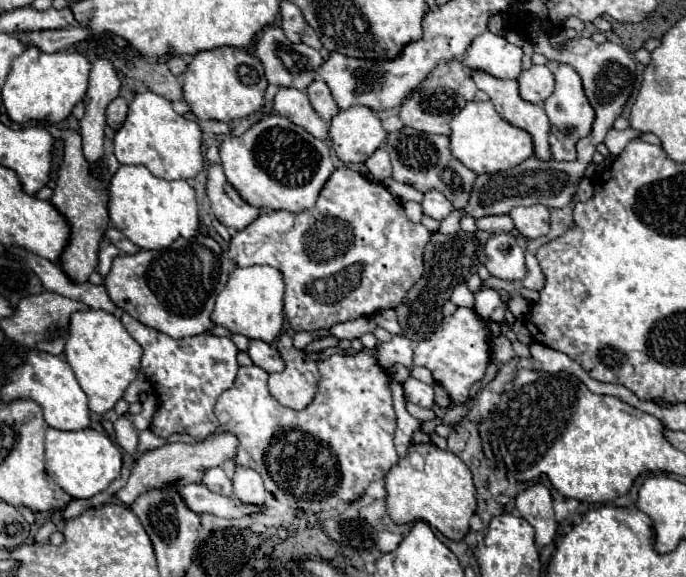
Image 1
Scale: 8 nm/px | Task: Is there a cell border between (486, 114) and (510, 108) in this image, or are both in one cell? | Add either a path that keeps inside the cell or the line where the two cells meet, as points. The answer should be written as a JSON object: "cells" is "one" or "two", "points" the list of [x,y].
{"cells":"two","points":[[488,99],[494,104],[498,115],[502,119],[505,119],[510,125],[514,125],[514,127],[522,128],[530,135],[534,156]]}

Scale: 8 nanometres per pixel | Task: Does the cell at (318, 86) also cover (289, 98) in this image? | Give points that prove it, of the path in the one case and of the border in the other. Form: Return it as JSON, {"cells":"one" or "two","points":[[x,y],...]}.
{"cells":"two","points":[[305,90],[314,111],[324,121],[328,122]]}

